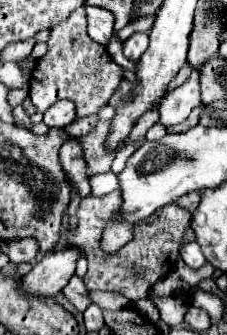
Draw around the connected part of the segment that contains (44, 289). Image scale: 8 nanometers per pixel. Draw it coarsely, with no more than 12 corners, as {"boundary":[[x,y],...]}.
{"boundary":[[82,248],[48,252],[20,290],[56,296],[76,272]]}

